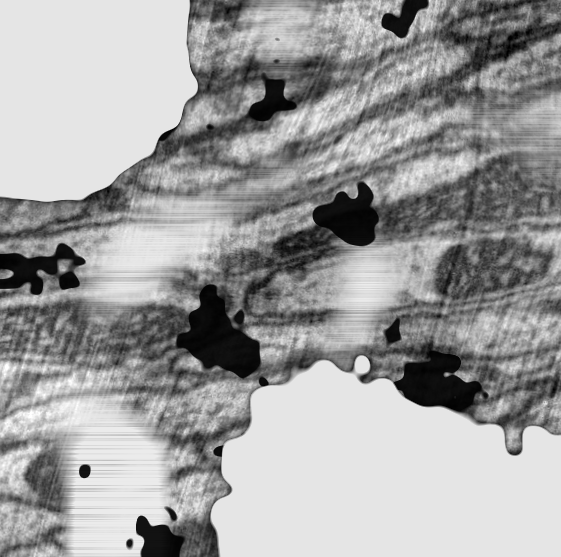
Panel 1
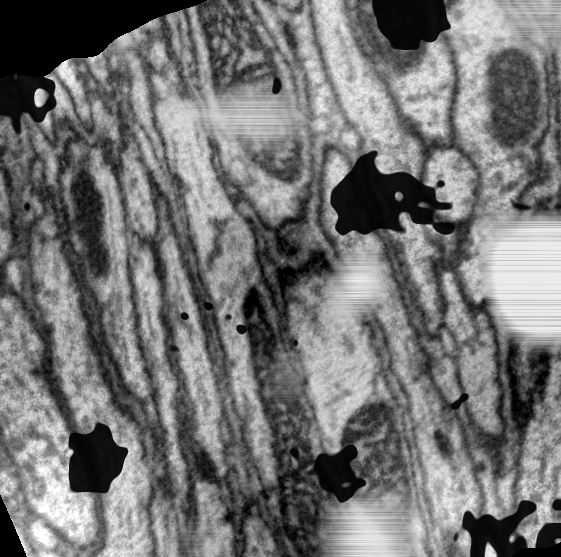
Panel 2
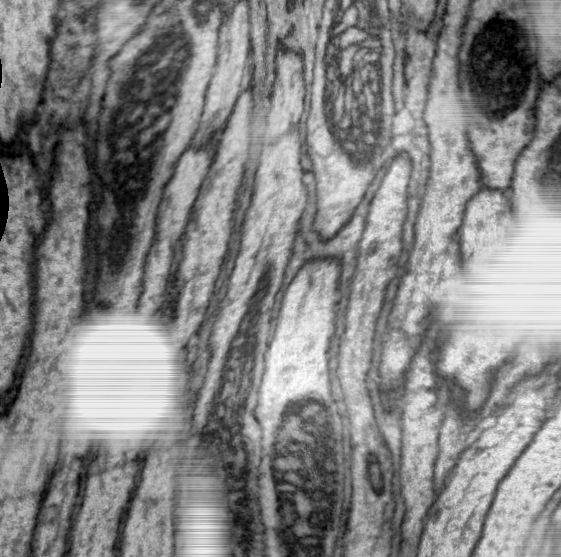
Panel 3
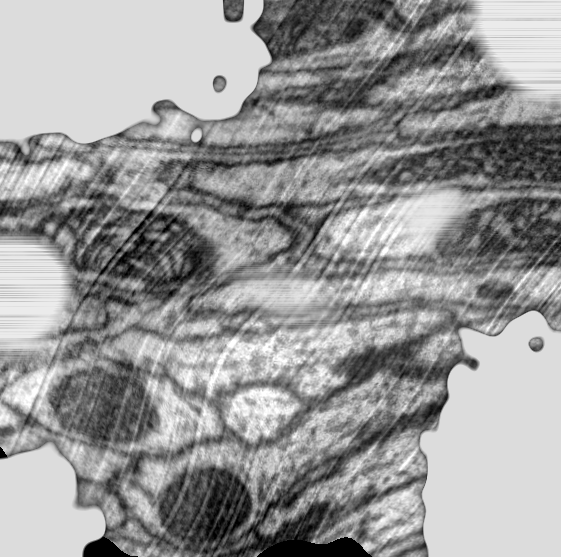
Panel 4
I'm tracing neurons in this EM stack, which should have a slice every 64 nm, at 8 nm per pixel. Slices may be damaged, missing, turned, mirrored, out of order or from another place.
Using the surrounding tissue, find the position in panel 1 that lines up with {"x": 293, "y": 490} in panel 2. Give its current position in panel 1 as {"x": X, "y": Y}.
{"x": 485, "y": 179}

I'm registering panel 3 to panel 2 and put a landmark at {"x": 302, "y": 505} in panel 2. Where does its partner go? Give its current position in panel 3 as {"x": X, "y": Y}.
{"x": 214, "y": 461}

